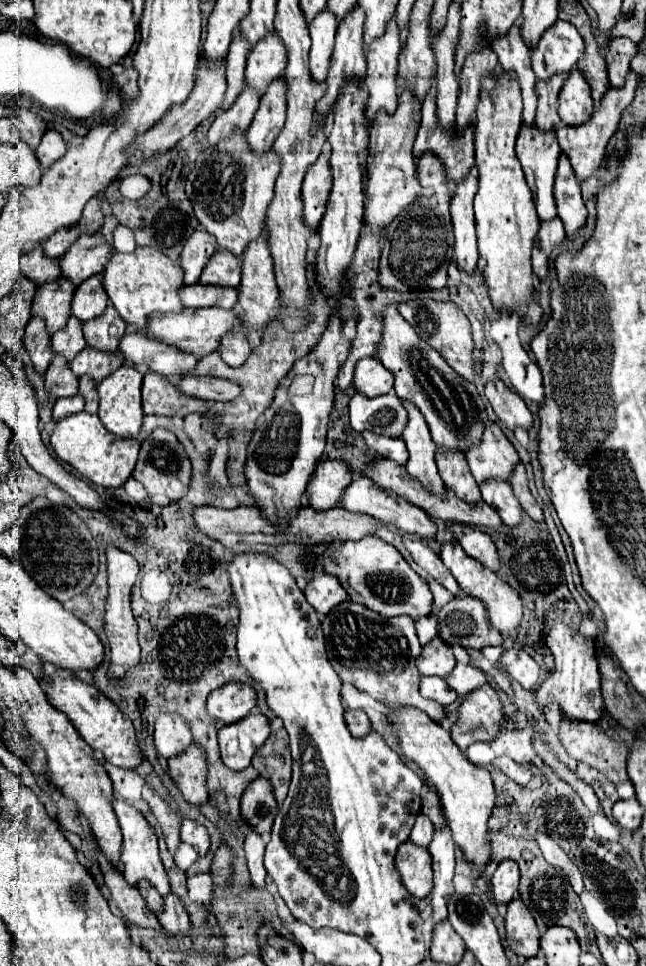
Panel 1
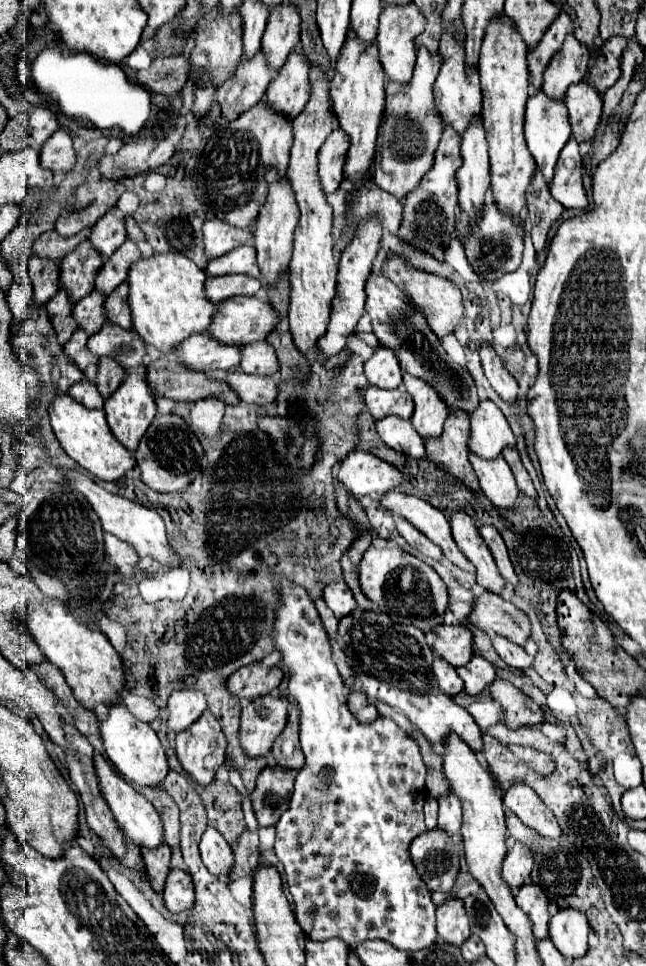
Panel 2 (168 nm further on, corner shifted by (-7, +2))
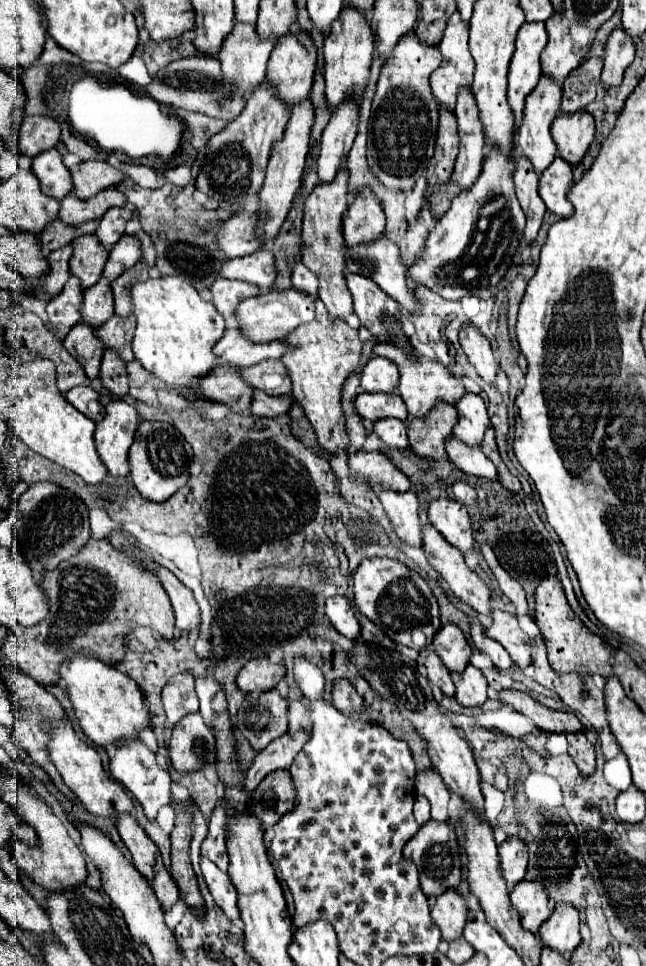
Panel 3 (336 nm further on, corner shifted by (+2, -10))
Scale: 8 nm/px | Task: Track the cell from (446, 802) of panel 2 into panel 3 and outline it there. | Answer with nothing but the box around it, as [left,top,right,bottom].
[416,769,450,821]

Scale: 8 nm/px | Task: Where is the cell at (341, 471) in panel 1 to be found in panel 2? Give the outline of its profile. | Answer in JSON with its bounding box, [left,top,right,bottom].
[335,449,401,497]

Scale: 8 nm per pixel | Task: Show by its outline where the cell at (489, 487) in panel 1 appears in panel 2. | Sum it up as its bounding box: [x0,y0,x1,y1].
[469,453,519,509]

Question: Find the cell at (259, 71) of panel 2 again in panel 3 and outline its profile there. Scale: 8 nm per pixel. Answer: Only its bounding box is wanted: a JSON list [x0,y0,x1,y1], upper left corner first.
[218,21,274,97]

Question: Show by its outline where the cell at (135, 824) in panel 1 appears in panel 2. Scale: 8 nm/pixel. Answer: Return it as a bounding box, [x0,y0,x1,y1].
[95,753,163,849]

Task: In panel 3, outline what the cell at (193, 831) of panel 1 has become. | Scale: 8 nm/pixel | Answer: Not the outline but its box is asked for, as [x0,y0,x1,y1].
[200,857,240,921]

